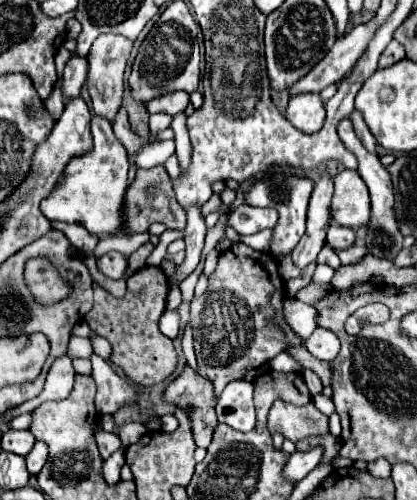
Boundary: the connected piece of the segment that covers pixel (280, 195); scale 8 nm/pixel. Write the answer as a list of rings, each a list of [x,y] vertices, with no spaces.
[[[271,175],[261,181],[257,181],[249,193],[245,195],[247,205],[255,207],[275,207],[279,211],[279,221],[273,229],[273,239],[271,239],[271,253],[275,257],[285,257],[289,255],[295,245],[299,243],[301,235],[305,233],[305,213],[307,213],[307,203],[313,191],[313,183],[309,179],[297,179],[297,177],[283,177],[283,175]]]

